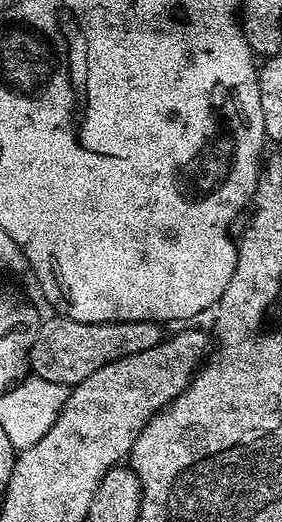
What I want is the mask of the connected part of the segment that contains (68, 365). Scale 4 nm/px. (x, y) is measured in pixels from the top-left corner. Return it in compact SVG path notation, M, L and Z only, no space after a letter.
M61 314L55 317L55 320L41 321L38 338L30 351L28 368L33 375L57 384L73 386L84 382L84 378L96 374L96 370L125 356L152 350L164 339L163 325L156 320L89 324L69 320Z

